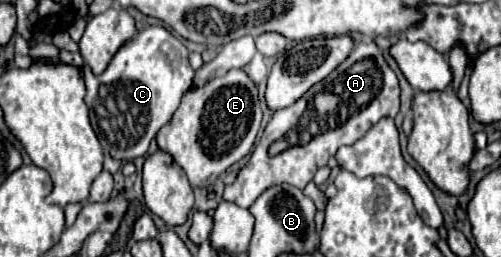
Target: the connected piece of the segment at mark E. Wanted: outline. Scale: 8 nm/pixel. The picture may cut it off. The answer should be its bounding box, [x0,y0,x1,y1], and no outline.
[155,70,261,186]

